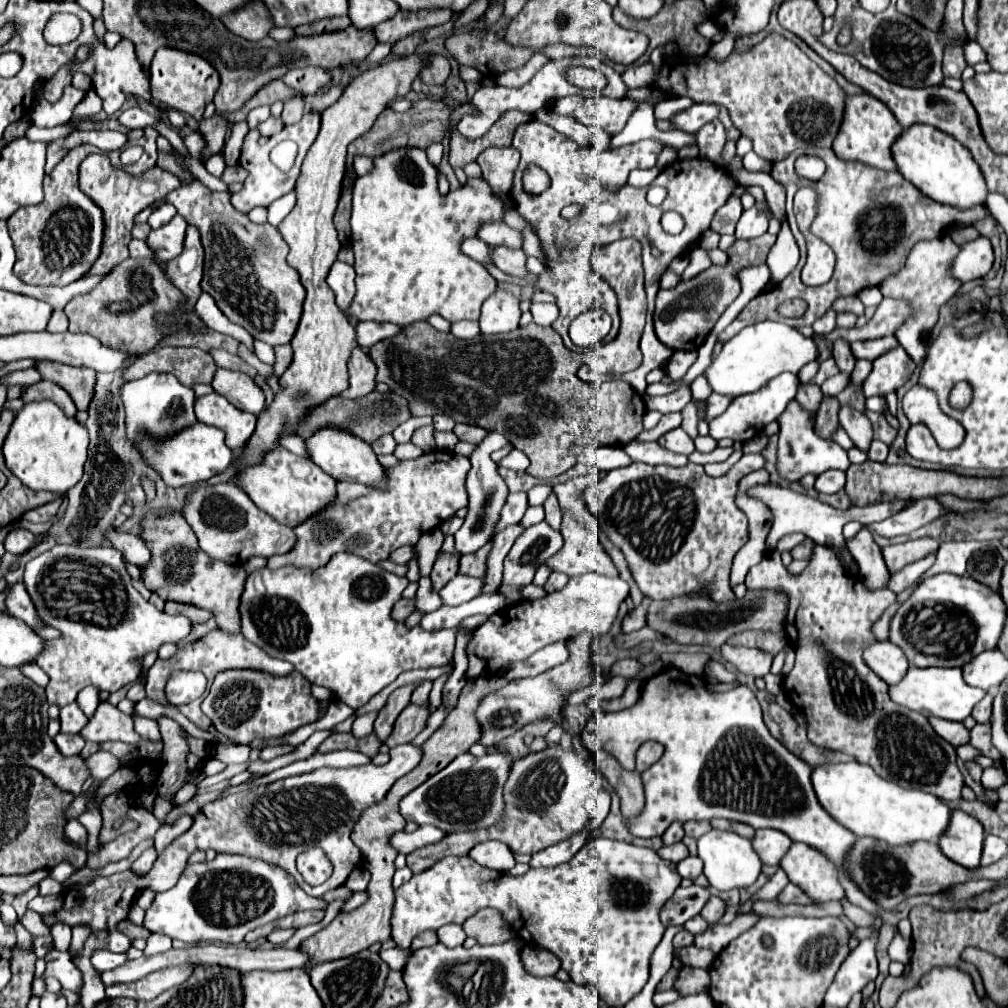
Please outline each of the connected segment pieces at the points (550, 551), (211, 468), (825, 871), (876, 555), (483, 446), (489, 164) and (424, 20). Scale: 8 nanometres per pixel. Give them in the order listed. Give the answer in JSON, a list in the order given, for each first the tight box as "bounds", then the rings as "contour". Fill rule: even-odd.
[{"bounds":[500,521,562,605],"contour":[[[546,521],[528,527],[512,545],[504,561],[504,577],[500,591],[506,595],[508,605],[520,601],[518,589],[532,583],[534,571],[556,555],[562,547],[562,535],[554,531]]]},{"bounds":[136,423,232,487],"contour":[[[196,423],[194,427],[188,427],[166,441],[152,441],[148,437],[142,437],[136,447],[140,449],[142,457],[152,465],[152,469],[160,473],[162,481],[168,487],[186,487],[208,481],[212,475],[226,471],[232,461],[232,451],[224,443],[224,431],[208,427],[204,423]]]},{"bounds":[780,843,844,903],"contour":[[[792,843],[790,851],[780,861],[780,867],[794,885],[814,899],[814,903],[840,901],[844,897],[834,865],[820,851],[804,843]]]},{"bounds":[846,529,890,591],"contour":[[[860,529],[856,537],[846,541],[848,551],[852,553],[854,561],[860,567],[860,579],[870,591],[886,589],[890,581],[890,573],[886,569],[886,563],[882,559],[880,547],[872,539],[868,529]]]},{"bounds":[454,433,509,555],"contour":[[[488,433],[488,437],[478,443],[476,451],[470,455],[472,461],[472,469],[468,471],[466,477],[466,491],[468,491],[468,515],[464,519],[464,525],[454,533],[456,539],[456,549],[466,555],[466,553],[474,553],[478,551],[482,545],[486,545],[496,529],[496,523],[500,521],[500,511],[506,503],[506,495],[508,495],[508,487],[504,483],[504,479],[498,475],[498,467],[496,463],[490,459],[490,453],[501,449],[509,444],[508,439],[504,439],[504,435],[498,433]]]},{"bounds":[478,146,520,193],"contour":[[[512,146],[490,147],[478,155],[478,165],[482,167],[484,181],[494,193],[510,193],[514,172],[520,160],[520,153]]]},{"bounds":[374,9,452,43],"contour":[[[400,9],[398,15],[374,27],[374,37],[378,43],[398,43],[408,35],[412,35],[414,31],[422,31],[426,27],[442,25],[448,21],[452,21],[452,13],[448,9],[416,11],[416,13]]]}]

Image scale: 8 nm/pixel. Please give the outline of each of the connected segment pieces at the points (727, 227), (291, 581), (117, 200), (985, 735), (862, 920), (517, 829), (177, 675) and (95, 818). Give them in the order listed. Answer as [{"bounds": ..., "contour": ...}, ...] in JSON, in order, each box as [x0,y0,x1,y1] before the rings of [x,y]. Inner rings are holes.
[{"bounds":[712,197,742,235],"contour":[[[730,197],[728,203],[724,207],[720,207],[720,211],[716,211],[714,219],[712,219],[712,229],[720,235],[734,233],[734,227],[738,223],[742,215],[742,205],[740,205],[740,197]]]},{"bounds":[240,553,486,709],"contour":[[[336,553],[328,567],[320,567],[318,571],[302,571],[294,567],[282,567],[270,571],[268,567],[258,571],[260,583],[256,583],[256,573],[246,579],[246,587],[240,601],[242,615],[242,635],[264,649],[268,655],[276,659],[290,661],[296,671],[300,671],[310,683],[326,687],[334,693],[334,699],[358,709],[368,703],[378,691],[390,685],[400,673],[412,669],[428,669],[442,667],[452,661],[454,639],[460,627],[473,630],[486,619],[482,615],[473,615],[464,619],[452,629],[440,629],[438,633],[424,631],[420,625],[406,627],[404,621],[396,621],[392,617],[392,607],[398,599],[402,599],[402,591],[408,585],[406,577],[392,575],[374,563],[352,555],[352,553]]]},{"bounds":[80,155,178,275],"contour":[[[88,155],[82,165],[80,165],[80,189],[92,197],[104,211],[104,243],[102,243],[102,255],[100,259],[94,263],[94,267],[90,269],[90,273],[102,275],[108,273],[112,267],[116,267],[116,263],[122,263],[124,259],[128,259],[128,243],[132,239],[130,229],[132,229],[132,219],[138,211],[142,211],[144,207],[148,207],[150,203],[164,199],[164,195],[168,195],[170,191],[174,191],[178,187],[178,177],[164,171],[164,169],[150,169],[150,177],[142,175],[142,177],[132,177],[122,169],[114,169],[108,161],[106,155]]]},{"bounds":[970,723,1000,759],"contour":[[[976,723],[976,727],[970,731],[970,741],[972,747],[976,747],[982,755],[990,757],[990,759],[1000,759],[1000,753],[996,753],[996,749],[990,743],[990,725],[980,725]]]},{"bounds":[842,897,872,927],"contour":[[[846,897],[842,899],[842,907],[844,907],[844,915],[846,915],[854,925],[858,925],[858,927],[868,927],[868,925],[872,923],[872,917],[870,917],[866,911],[862,911],[860,907],[852,905]]]},{"bounds":[406,747,602,873],"contour":[[[552,747],[540,753],[530,753],[528,757],[516,759],[512,765],[508,783],[504,785],[504,801],[506,801],[504,819],[494,827],[472,831],[472,833],[452,833],[452,835],[446,835],[440,843],[412,851],[410,855],[406,855],[408,867],[412,869],[412,873],[424,871],[432,867],[436,861],[440,861],[442,857],[468,855],[468,851],[476,843],[482,843],[488,839],[498,839],[506,843],[514,853],[526,853],[526,855],[538,853],[586,829],[586,825],[590,823],[590,813],[584,805],[586,791],[590,791],[596,785],[598,787],[602,785],[602,777],[592,767],[580,769],[580,757],[574,751]]]},{"bounds":[166,671,206,705],"contour":[[[174,671],[166,683],[166,695],[172,705],[182,705],[198,699],[206,691],[206,677],[194,671]]]},{"bounds":[76,807,102,854],"contour":[[[100,807],[94,809],[94,811],[88,811],[88,813],[82,813],[76,817],[86,829],[88,829],[88,842],[87,852],[88,854],[96,854],[99,851],[98,847],[98,833],[100,833],[100,827],[102,827],[102,817],[100,817]]]}]

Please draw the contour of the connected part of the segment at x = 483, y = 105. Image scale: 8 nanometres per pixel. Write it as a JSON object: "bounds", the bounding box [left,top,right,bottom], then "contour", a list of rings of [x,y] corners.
{"bounds":[456,57,628,139],"contour":[[[564,57],[562,61],[548,61],[532,79],[530,83],[522,85],[520,89],[504,89],[504,87],[480,87],[476,91],[476,95],[472,97],[472,103],[478,107],[478,115],[466,115],[458,125],[456,129],[460,129],[460,135],[468,137],[468,139],[478,139],[482,137],[498,119],[500,115],[504,115],[506,111],[524,111],[524,113],[536,113],[538,109],[544,107],[544,103],[552,97],[562,97],[562,95],[582,95],[582,97],[590,97],[590,91],[586,89],[580,89],[572,83],[566,83],[566,69],[570,67],[590,67],[590,69],[596,69],[596,71],[602,71],[606,77],[608,77],[608,87],[602,91],[602,95],[608,95],[608,97],[618,97],[622,99],[628,89],[624,87],[624,81],[620,79],[620,73],[616,73],[610,65],[604,65],[600,59],[592,59],[592,57]]]}

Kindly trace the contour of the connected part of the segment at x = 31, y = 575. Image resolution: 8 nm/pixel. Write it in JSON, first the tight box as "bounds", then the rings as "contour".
{"bounds":[24,545,192,707],"contour":[[[54,545],[50,551],[28,561],[24,571],[24,585],[40,617],[50,627],[62,631],[62,637],[56,641],[48,641],[44,653],[38,657],[38,665],[50,675],[50,683],[46,687],[50,705],[64,707],[72,703],[78,691],[88,685],[108,693],[132,685],[140,677],[144,655],[148,655],[150,651],[158,651],[164,643],[178,645],[192,633],[192,621],[188,617],[170,617],[164,611],[158,611],[150,601],[142,599],[142,595],[132,585],[120,551],[116,551],[114,547],[82,549],[76,545]]]}

